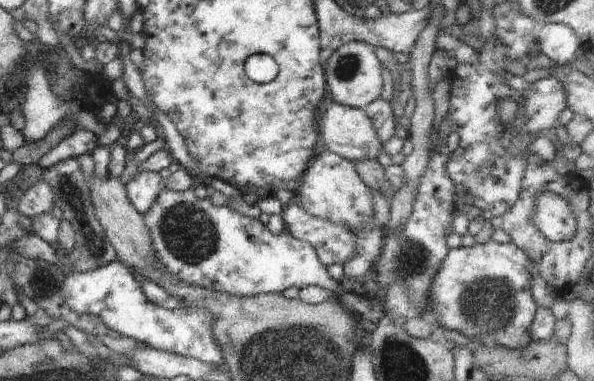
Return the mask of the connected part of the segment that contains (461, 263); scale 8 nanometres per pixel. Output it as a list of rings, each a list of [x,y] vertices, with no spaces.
[[[489,240],[487,244],[449,249],[447,258],[439,266],[437,274],[433,276],[429,296],[427,296],[427,312],[437,320],[439,327],[456,330],[459,334],[479,340],[484,347],[503,346],[508,350],[527,348],[531,343],[529,328],[537,310],[532,298],[531,282],[535,271],[534,263],[523,250],[519,250],[513,242],[500,244]]]

